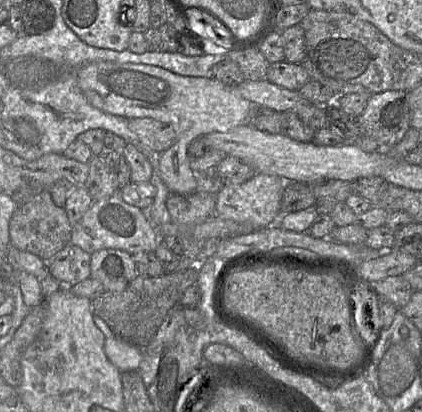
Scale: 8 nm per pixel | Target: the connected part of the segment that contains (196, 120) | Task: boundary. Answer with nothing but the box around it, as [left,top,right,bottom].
[78,61,263,194]

